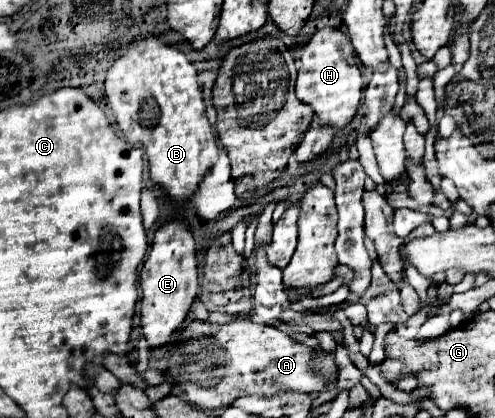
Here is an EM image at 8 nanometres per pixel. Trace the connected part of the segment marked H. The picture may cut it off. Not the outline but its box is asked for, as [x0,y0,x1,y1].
[296,28,372,128]

